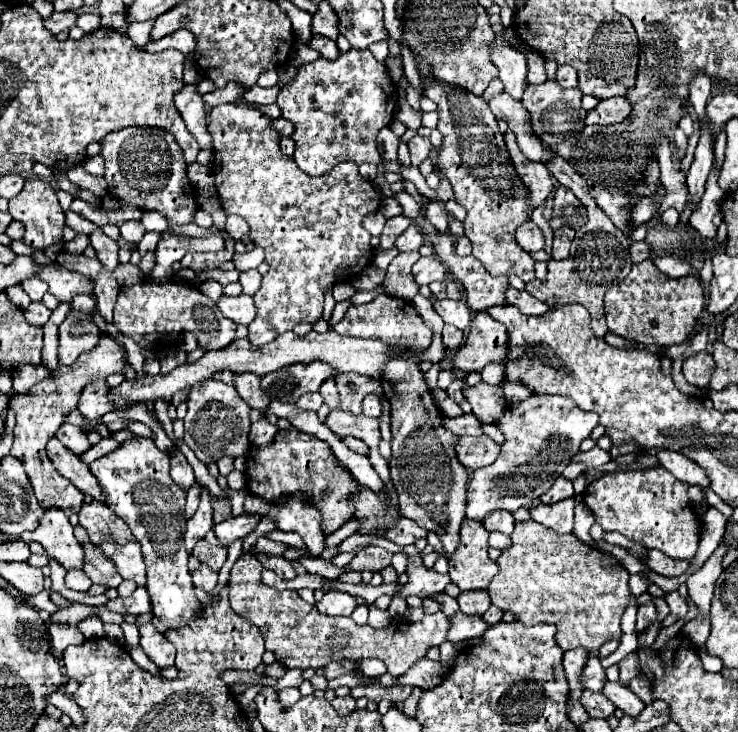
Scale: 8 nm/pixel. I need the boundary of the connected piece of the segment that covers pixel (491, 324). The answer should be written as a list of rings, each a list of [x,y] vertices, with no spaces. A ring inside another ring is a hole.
[[[476,312],[468,338],[454,356],[454,368],[462,372],[480,372],[490,362],[502,362],[506,342],[504,324],[492,320],[488,312]]]

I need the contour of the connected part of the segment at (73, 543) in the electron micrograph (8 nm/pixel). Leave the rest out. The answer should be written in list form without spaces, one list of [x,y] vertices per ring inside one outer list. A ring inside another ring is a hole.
[[[46,508],[40,526],[34,531],[22,533],[19,539],[27,544],[33,541],[42,544],[44,550],[54,556],[66,570],[82,568],[82,546],[74,538],[74,528],[60,508]]]

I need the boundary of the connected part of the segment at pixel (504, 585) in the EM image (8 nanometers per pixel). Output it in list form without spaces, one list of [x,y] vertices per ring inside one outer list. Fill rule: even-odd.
[[[534,520],[516,522],[516,528],[510,538],[512,538],[512,548],[504,550],[496,560],[500,572],[494,576],[492,584],[488,586],[492,604],[496,604],[506,612],[512,612],[516,620],[524,622],[524,626],[532,626],[538,622],[554,624],[560,632],[562,650],[584,648],[588,652],[596,652],[604,642],[620,640],[622,636],[620,620],[624,610],[628,608],[632,592],[628,586],[630,574],[614,556],[608,556],[602,550],[580,542],[574,534],[558,536],[552,528],[538,524]]]

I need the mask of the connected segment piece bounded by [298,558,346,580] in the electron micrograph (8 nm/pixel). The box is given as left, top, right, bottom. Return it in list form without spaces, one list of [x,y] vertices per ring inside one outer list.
[[[300,558],[298,560],[310,574],[318,574],[318,576],[324,576],[324,578],[338,578],[342,572],[346,572],[346,566],[344,568],[336,568],[332,566],[330,562],[324,562],[324,560],[312,560],[312,558]]]

